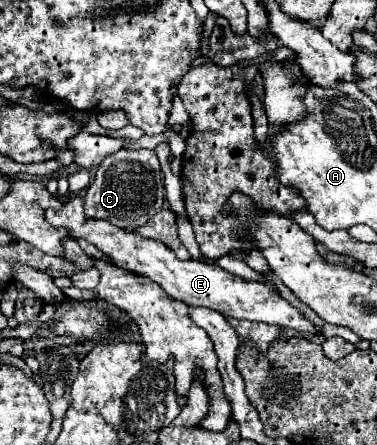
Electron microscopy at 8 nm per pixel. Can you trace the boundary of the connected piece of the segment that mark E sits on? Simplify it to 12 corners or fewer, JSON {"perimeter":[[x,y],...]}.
{"perimeter":[[82,196],[46,218],[188,306],[320,334],[274,288],[178,260],[158,240],[86,220]]}

